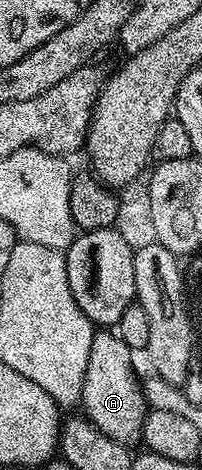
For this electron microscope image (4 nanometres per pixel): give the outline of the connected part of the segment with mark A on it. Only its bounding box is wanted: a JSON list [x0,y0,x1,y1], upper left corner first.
[82,328,146,448]

